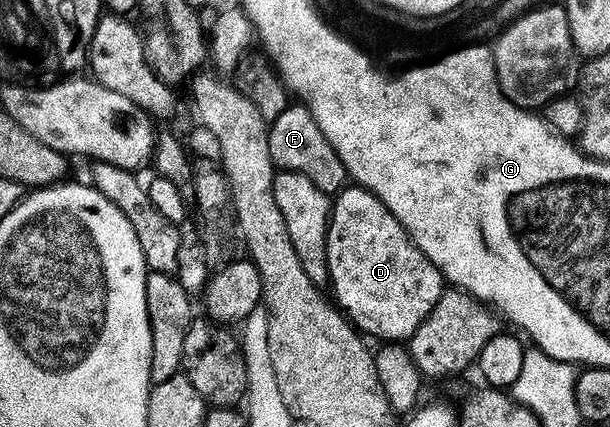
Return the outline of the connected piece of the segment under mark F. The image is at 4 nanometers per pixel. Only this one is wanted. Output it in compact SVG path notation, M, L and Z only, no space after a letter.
M291 104L278 118L269 123L269 147L271 160L278 171L299 172L315 184L323 193L336 196L347 185L345 164L331 146L323 128L319 126L312 111L304 104Z

